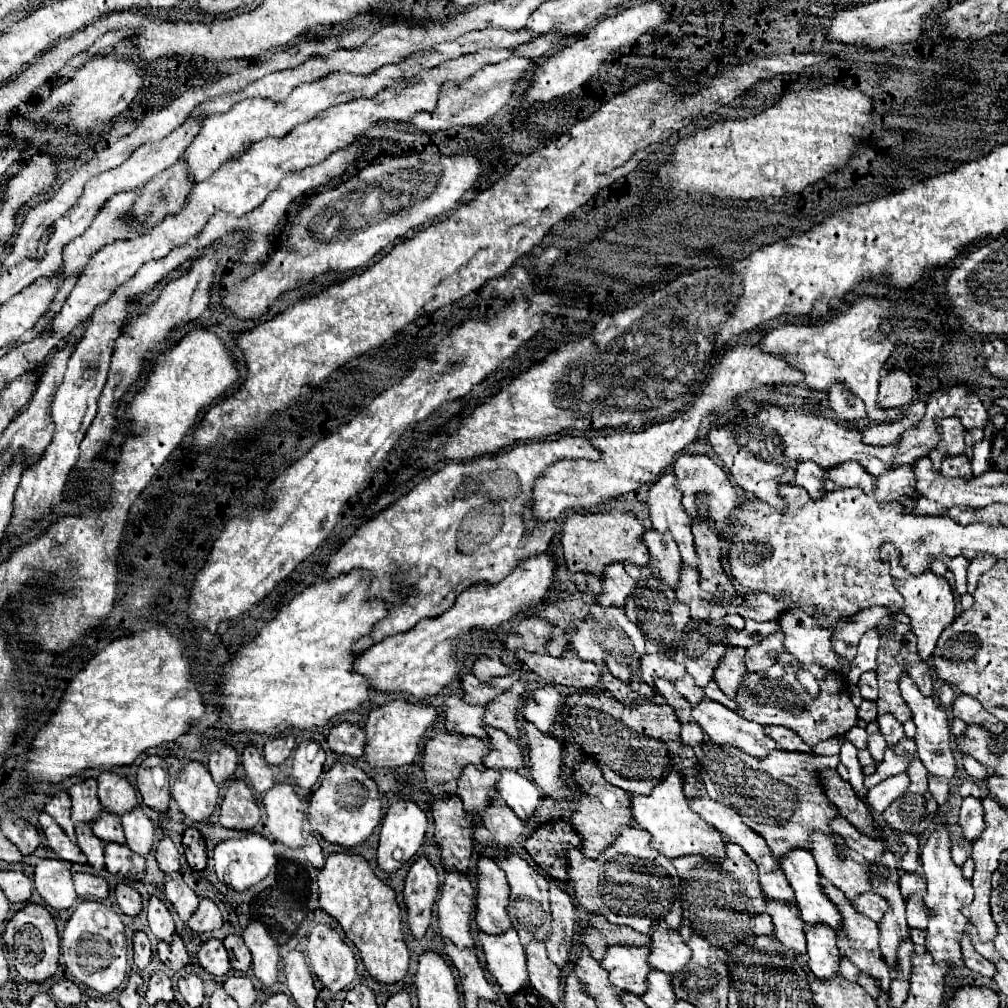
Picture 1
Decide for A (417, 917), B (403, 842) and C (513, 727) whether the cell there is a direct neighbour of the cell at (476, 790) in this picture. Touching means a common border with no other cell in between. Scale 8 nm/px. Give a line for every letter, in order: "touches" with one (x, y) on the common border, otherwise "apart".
A: apart
B: apart
C: apart

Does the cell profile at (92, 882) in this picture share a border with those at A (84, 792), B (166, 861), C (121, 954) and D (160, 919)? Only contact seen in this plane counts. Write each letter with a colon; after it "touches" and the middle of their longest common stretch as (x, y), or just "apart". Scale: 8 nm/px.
A: apart
B: apart
C: touches (91, 898)
D: apart

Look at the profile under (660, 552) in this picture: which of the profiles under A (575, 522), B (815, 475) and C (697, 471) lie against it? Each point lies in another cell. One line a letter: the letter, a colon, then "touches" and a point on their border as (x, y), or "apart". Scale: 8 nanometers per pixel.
A: touches (647, 547)
B: apart
C: apart

